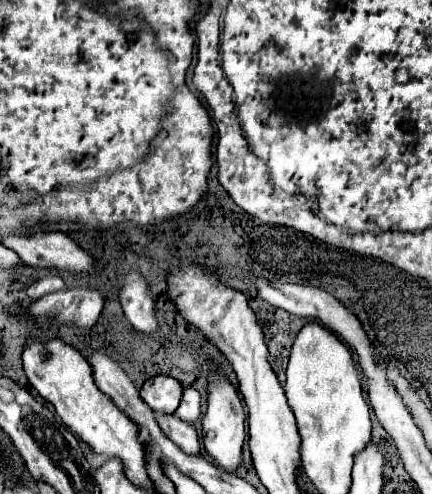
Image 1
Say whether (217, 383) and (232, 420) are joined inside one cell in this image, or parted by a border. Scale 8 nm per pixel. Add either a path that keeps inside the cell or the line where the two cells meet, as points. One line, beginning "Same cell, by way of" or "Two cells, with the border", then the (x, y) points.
Same cell, by way of (223, 406)

